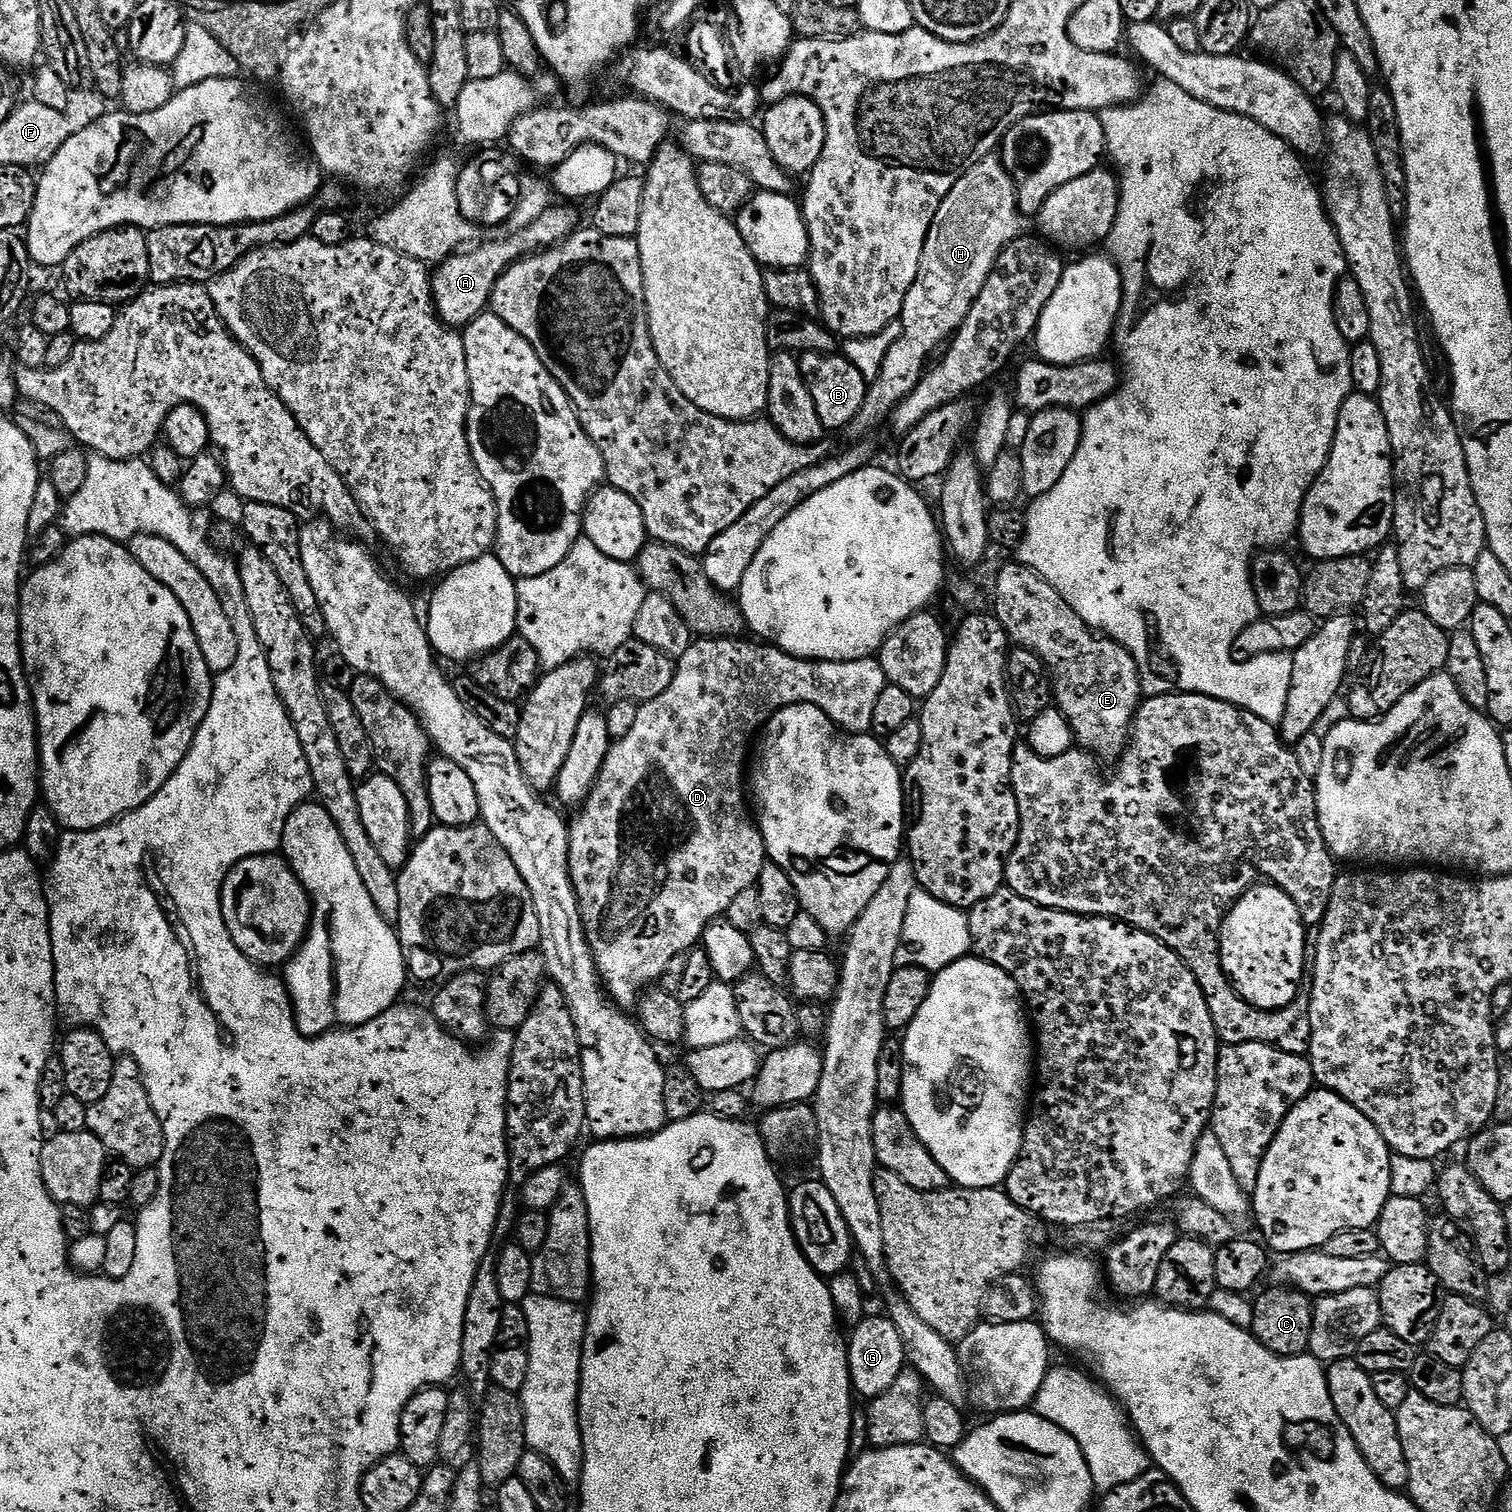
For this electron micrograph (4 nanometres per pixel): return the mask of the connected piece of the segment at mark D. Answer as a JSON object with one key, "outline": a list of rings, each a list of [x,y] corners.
{"outline":[[[700,638],[689,646],[686,650],[686,654],[682,654],[675,661],[674,667],[676,673],[674,678],[670,682],[670,686],[666,686],[666,690],[662,690],[662,694],[658,694],[658,698],[653,700],[643,701],[636,709],[636,717],[634,718],[634,727],[630,730],[630,734],[626,734],[623,738],[615,741],[609,747],[606,758],[604,759],[604,765],[600,771],[600,776],[596,780],[596,787],[592,789],[592,793],[588,796],[587,800],[582,805],[582,811],[580,817],[576,820],[576,825],[573,823],[570,828],[570,835],[568,837],[568,869],[572,875],[572,885],[576,888],[576,901],[580,903],[580,915],[578,917],[579,923],[584,923],[584,936],[586,939],[587,947],[592,950],[592,957],[596,959],[596,966],[600,969],[603,979],[605,981],[612,980],[616,976],[616,980],[620,984],[648,984],[651,980],[656,980],[664,971],[668,968],[668,963],[671,962],[675,956],[683,957],[689,950],[697,947],[698,941],[703,937],[704,931],[708,929],[708,925],[713,920],[721,919],[727,913],[730,902],[734,902],[734,898],[738,898],[738,894],[742,894],[742,890],[747,888],[757,887],[760,871],[762,866],[766,862],[766,853],[764,850],[764,839],[760,833],[757,821],[750,815],[750,808],[744,805],[744,796],[746,800],[746,761],[750,756],[750,748],[748,752],[748,743],[753,740],[754,737],[763,729],[767,724],[769,718],[774,715],[778,710],[782,710],[786,706],[794,706],[795,704],[809,704],[810,706],[818,706],[824,711],[832,721],[835,722],[836,727],[853,734],[864,734],[872,727],[872,719],[874,718],[874,706],[878,706],[878,694],[882,694],[882,690],[886,686],[884,679],[884,671],[880,665],[879,659],[869,658],[867,660],[851,660],[850,662],[826,662],[825,660],[799,660],[797,656],[791,656],[788,652],[783,652],[781,648],[775,646],[769,646],[767,643],[753,642],[751,639],[744,640],[745,638]]]}

